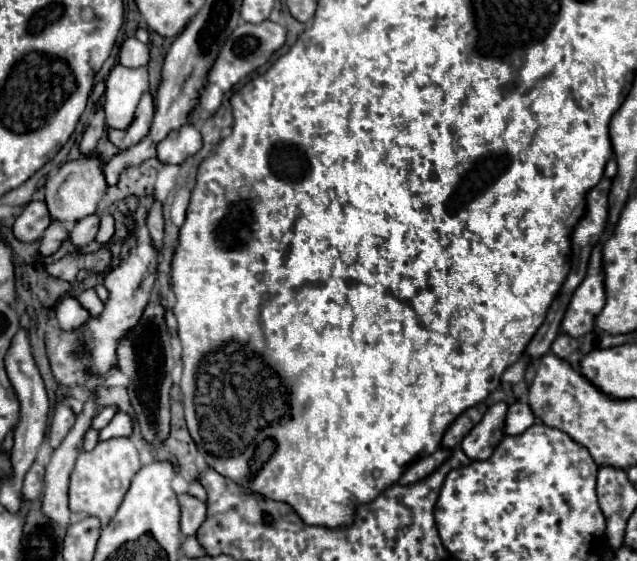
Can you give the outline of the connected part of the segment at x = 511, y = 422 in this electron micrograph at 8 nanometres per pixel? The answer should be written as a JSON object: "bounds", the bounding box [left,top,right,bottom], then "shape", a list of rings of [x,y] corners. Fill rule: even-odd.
{"bounds":[504,402,536,436],"shape":[[[514,402],[514,404],[508,406],[506,418],[504,418],[504,434],[508,434],[508,436],[522,434],[534,422],[536,422],[536,418],[534,418],[530,406],[528,404],[522,404],[522,402]]]}

